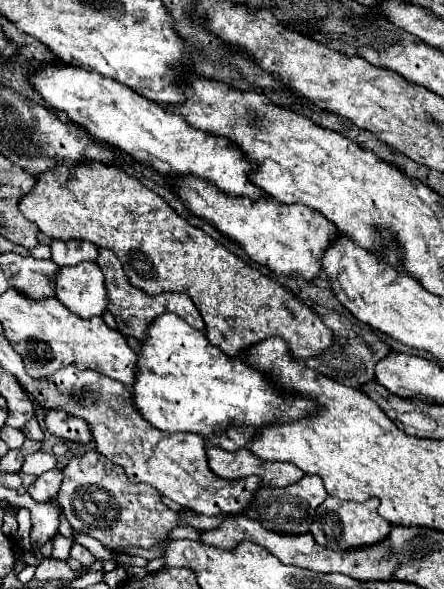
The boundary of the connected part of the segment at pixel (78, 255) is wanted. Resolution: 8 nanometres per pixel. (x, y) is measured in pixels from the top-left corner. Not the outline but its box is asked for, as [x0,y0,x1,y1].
[52,239,98,267]

